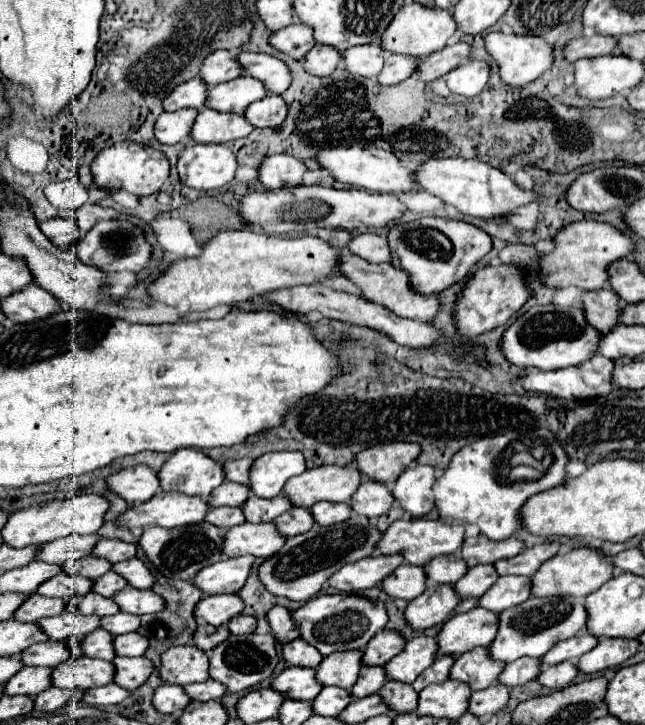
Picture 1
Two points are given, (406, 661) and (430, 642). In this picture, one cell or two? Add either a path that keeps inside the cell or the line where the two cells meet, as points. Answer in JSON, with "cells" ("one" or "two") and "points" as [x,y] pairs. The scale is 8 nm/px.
{"cells":"one","points":[[431,647]]}

